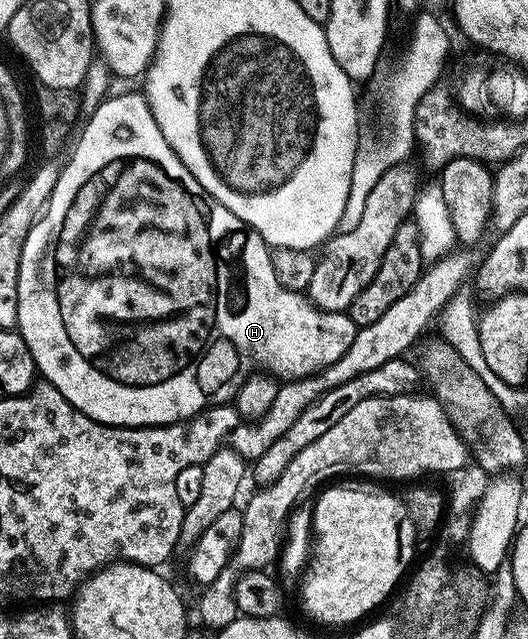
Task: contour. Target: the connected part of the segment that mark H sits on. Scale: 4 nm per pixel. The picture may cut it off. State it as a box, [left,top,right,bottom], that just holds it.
[16,91,357,428]

